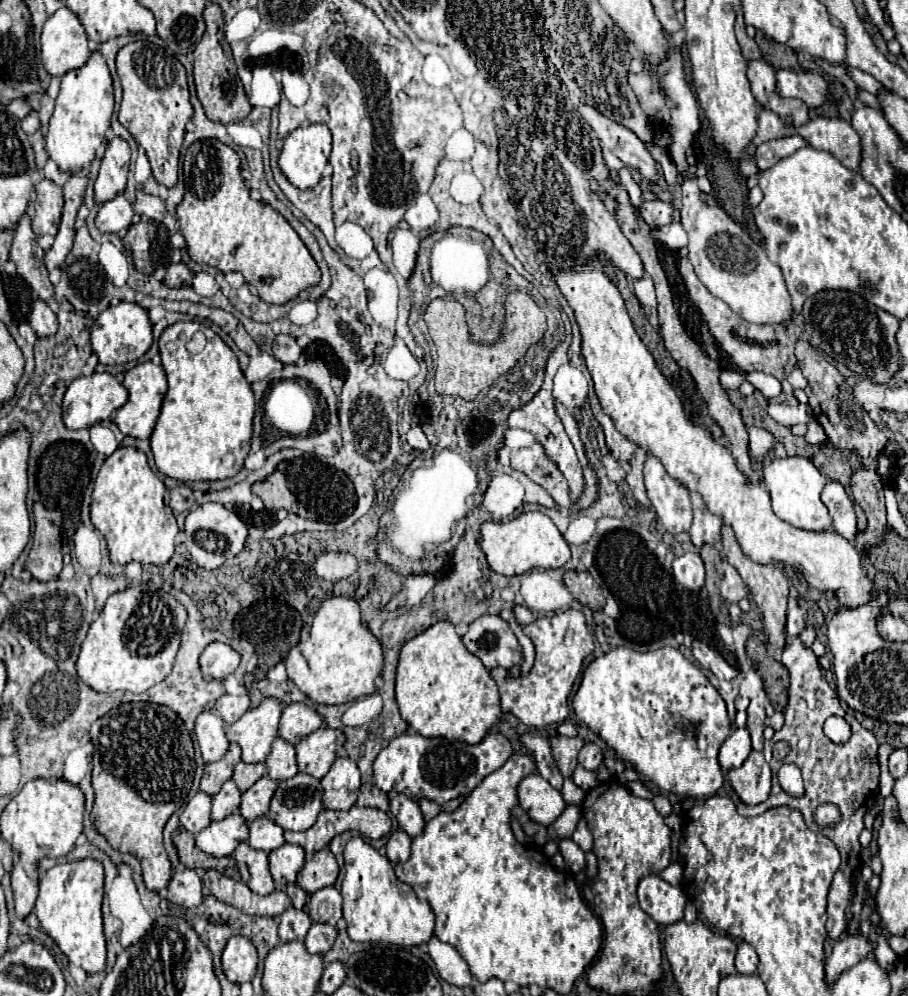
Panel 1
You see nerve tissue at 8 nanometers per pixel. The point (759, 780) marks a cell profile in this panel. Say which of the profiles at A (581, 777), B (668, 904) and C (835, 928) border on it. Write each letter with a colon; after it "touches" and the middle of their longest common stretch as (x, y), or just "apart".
A: apart
B: apart
C: touches (770, 782)

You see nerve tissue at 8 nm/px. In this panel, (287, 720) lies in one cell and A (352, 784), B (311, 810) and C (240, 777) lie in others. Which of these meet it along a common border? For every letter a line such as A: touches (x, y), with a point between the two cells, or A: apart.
A: apart
B: apart
C: apart

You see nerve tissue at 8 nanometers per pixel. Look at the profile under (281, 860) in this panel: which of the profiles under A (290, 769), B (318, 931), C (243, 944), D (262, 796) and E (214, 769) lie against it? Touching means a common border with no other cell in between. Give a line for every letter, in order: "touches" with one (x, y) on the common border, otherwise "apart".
A: apart
B: apart
C: apart
D: apart
E: apart

